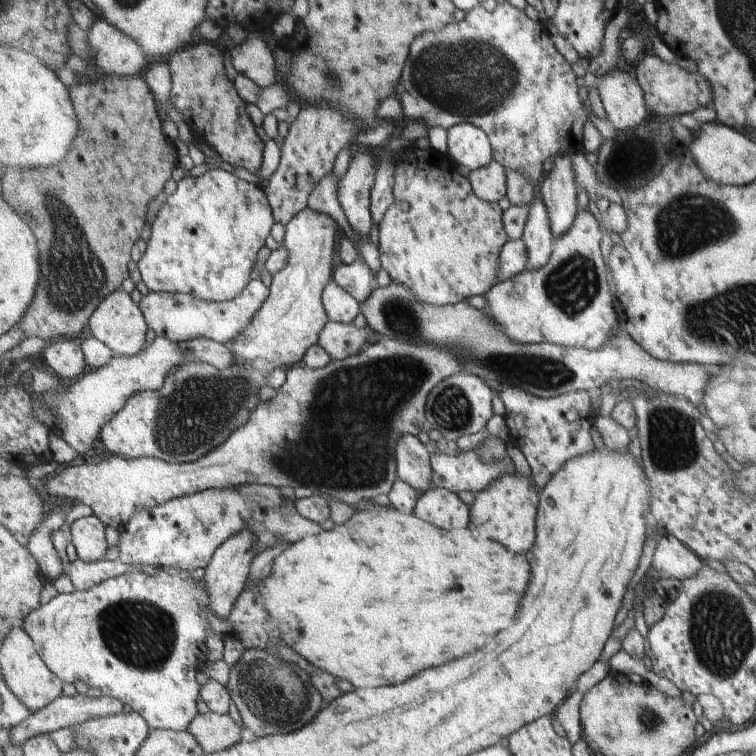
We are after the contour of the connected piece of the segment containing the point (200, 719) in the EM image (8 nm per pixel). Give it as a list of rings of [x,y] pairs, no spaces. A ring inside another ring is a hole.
[[[211,711],[199,713],[188,730],[199,741],[204,754],[215,754],[239,744],[243,738],[243,728],[245,726],[235,722],[230,714]]]

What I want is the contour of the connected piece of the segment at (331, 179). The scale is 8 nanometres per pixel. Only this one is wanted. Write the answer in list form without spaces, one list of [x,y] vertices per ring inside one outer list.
[[[328,174],[317,184],[317,188],[313,190],[309,198],[309,208],[323,214],[329,214],[331,218],[335,218],[341,228],[346,229],[349,225],[345,210],[341,206],[339,200],[339,178],[337,174]]]

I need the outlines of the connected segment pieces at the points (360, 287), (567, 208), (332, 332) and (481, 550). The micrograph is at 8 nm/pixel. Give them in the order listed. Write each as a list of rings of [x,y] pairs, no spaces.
[[[357,259],[355,262],[341,265],[334,272],[333,282],[343,290],[350,292],[360,303],[365,302],[377,288],[375,272],[369,265]]]
[[[559,154],[554,161],[555,166],[548,172],[547,178],[538,184],[538,188],[547,204],[551,230],[556,240],[571,230],[579,212],[579,194],[569,155]]]
[[[330,321],[319,336],[319,344],[330,354],[333,361],[359,354],[369,342],[369,327],[357,328],[352,323]]]
[[[376,505],[370,506],[369,509],[356,511],[350,519],[335,525],[330,531],[323,531],[315,536],[309,535],[307,538],[293,543],[275,560],[273,568],[270,568],[269,576],[263,580],[265,584],[261,582],[261,586],[263,586],[263,594],[267,598],[267,612],[269,612],[271,620],[277,624],[277,628],[281,630],[283,642],[296,653],[301,654],[303,658],[307,658],[311,664],[319,666],[321,670],[333,674],[335,678],[349,680],[351,684],[361,688],[361,686],[387,686],[393,682],[399,684],[427,668],[439,666],[447,660],[453,660],[457,656],[465,656],[467,652],[479,650],[489,638],[493,638],[499,630],[507,628],[513,622],[519,602],[523,600],[523,594],[527,590],[527,572],[531,578],[529,566],[531,566],[531,560],[527,553],[515,554],[515,552],[507,550],[503,544],[489,542],[482,535],[475,538],[469,528],[449,532],[449,530],[439,528],[414,514],[407,516],[391,505],[385,507]]]

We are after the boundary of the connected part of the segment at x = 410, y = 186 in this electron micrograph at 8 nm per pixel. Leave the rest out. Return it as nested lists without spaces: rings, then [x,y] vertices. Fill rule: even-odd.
[[[416,145],[401,149],[394,154],[385,151],[379,160],[395,162],[396,198],[379,226],[378,242],[382,268],[388,273],[391,284],[405,286],[421,302],[434,305],[457,304],[475,294],[485,295],[499,284],[501,274],[501,252],[510,238],[504,225],[504,210],[498,203],[481,200],[471,184],[470,178],[459,174],[452,157],[433,148],[418,148]]]

